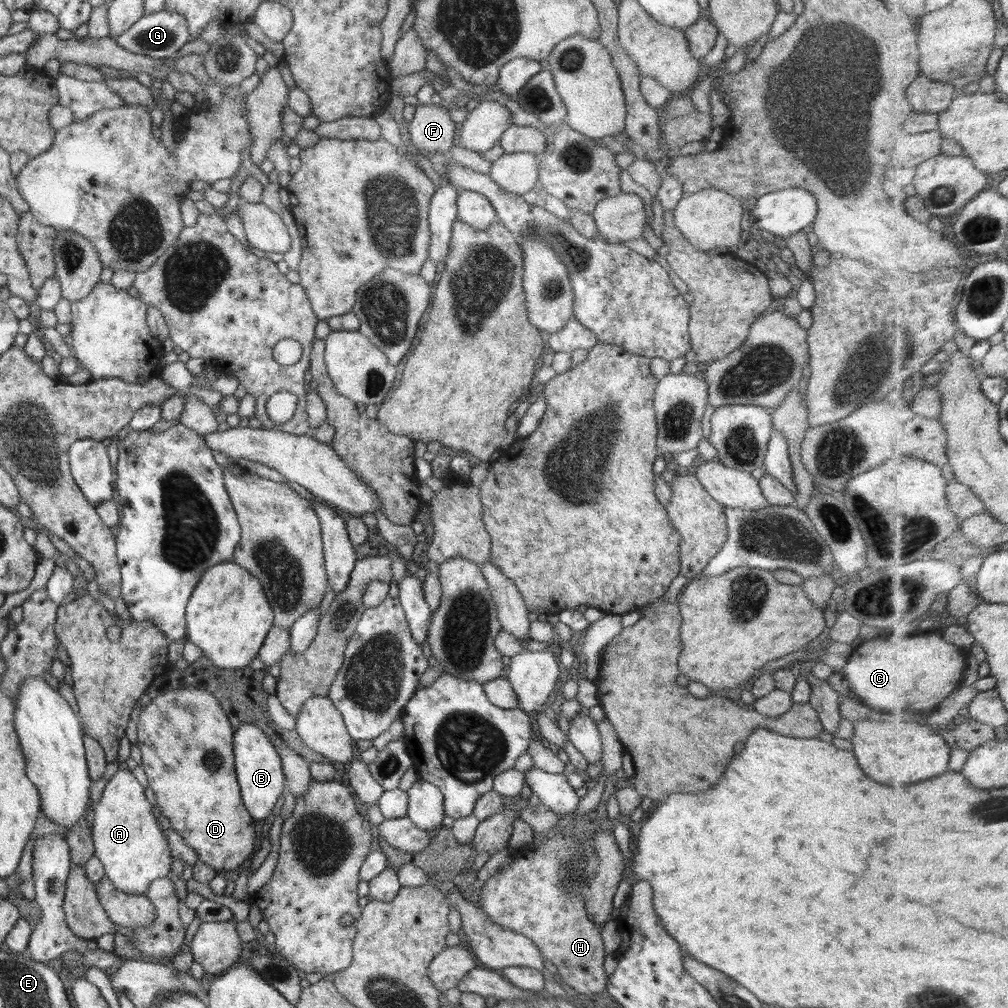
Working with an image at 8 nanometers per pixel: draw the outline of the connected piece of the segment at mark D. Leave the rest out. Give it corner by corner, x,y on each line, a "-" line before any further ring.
178,688
178,690
168,690
161,696
151,700
150,704
142,707
140,711
140,719
138,720
138,748
142,753
142,768
145,770
147,781
154,791
156,796
156,804
159,806
159,810
162,816
166,816
170,821
170,829
173,829
176,833
182,837
190,848
196,851
198,860
208,864
220,872
230,872
230,870
236,870
238,866
249,863
253,854
256,852
256,828
255,818
250,816
245,804
241,797
241,790
239,782
237,781
237,774
235,771
235,756
233,753
233,728
231,722
228,721
225,712
222,710
219,701
206,690
200,690
198,688

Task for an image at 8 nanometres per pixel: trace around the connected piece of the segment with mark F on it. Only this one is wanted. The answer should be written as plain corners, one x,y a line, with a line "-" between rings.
418,105
413,120
408,123
413,150
448,155
454,146
454,123
444,105

